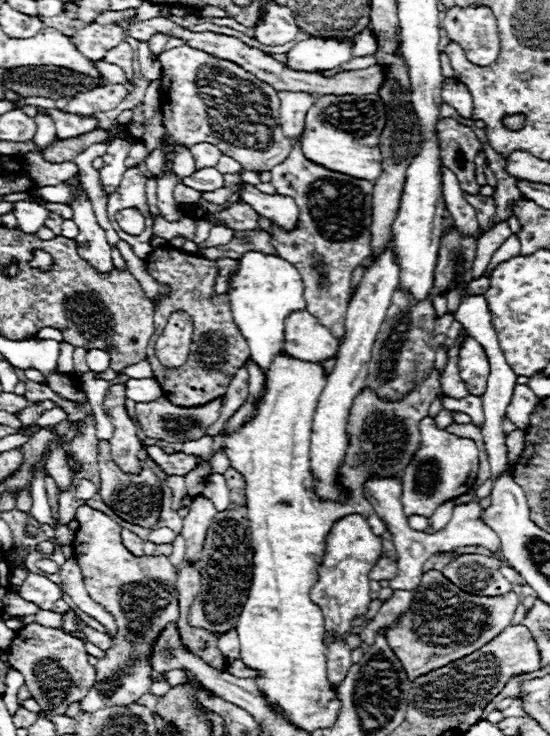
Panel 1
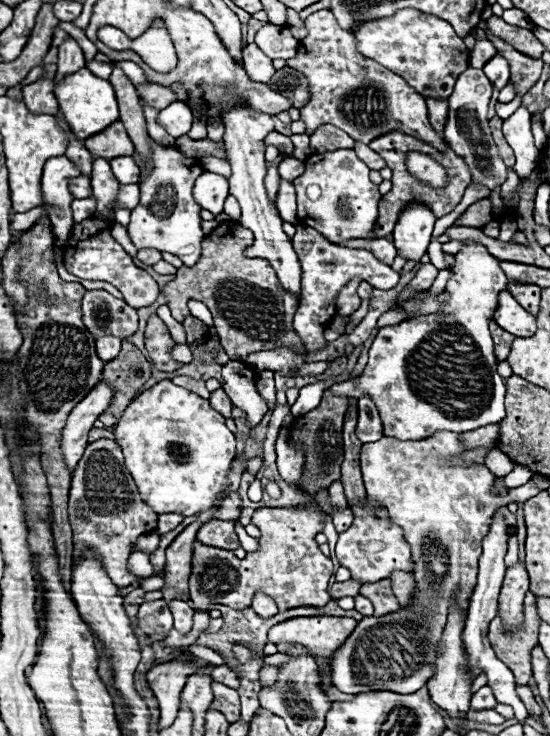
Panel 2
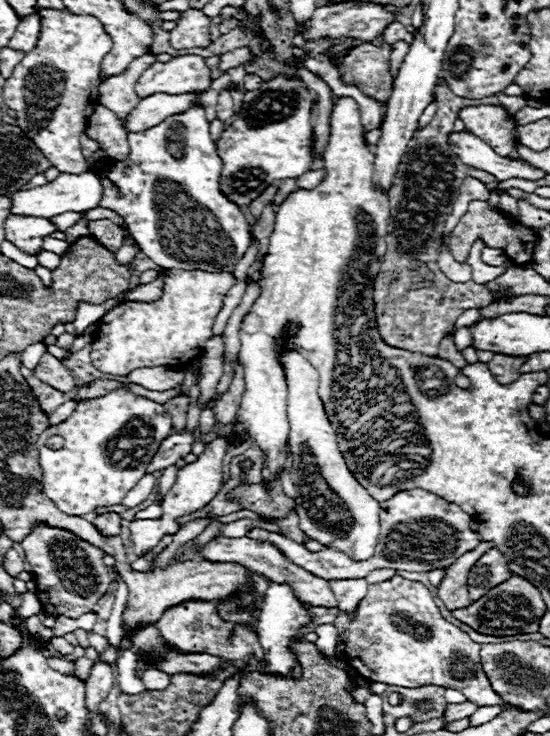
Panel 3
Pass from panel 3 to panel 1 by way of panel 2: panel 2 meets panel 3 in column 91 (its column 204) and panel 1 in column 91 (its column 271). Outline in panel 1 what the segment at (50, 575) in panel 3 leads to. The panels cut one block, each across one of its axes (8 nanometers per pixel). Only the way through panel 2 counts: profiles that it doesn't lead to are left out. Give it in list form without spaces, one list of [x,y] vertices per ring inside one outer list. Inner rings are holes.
[[[86,504],[76,510],[80,528],[76,530],[74,558],[82,568],[84,584],[94,602],[102,604],[118,624],[118,636],[112,640],[106,656],[98,660],[96,682],[92,690],[82,698],[82,710],[94,712],[112,704],[132,704],[148,692],[154,672],[148,664],[148,652],[158,632],[180,616],[178,590],[176,590],[176,568],[168,556],[134,556],[130,554],[120,538],[120,526]]]

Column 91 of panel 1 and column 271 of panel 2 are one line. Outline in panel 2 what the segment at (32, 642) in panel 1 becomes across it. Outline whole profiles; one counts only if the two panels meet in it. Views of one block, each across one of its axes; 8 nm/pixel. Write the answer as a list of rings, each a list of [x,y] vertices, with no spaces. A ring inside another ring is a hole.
[[[262,664],[260,668],[260,684],[264,688],[270,688],[276,684],[276,676],[278,676],[278,666],[270,666],[270,664]]]

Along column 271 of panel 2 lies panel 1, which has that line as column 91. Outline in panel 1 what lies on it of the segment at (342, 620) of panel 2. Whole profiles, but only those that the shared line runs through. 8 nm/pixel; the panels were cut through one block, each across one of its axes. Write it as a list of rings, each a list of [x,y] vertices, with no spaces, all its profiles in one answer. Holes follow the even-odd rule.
[[[84,626],[84,634],[86,634],[86,638],[88,638],[94,646],[98,646],[100,650],[108,650],[108,646],[112,644],[112,640],[110,640],[110,636],[108,636],[106,632],[96,632],[96,630]]]

